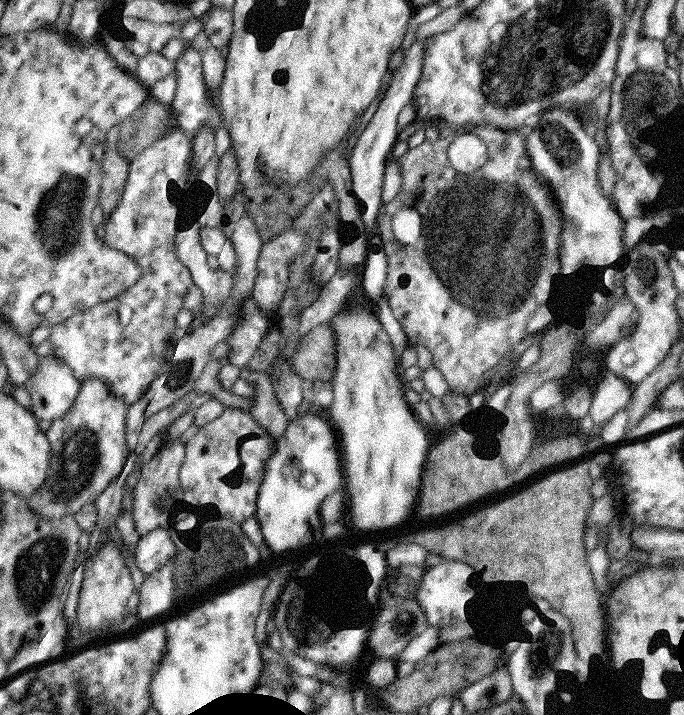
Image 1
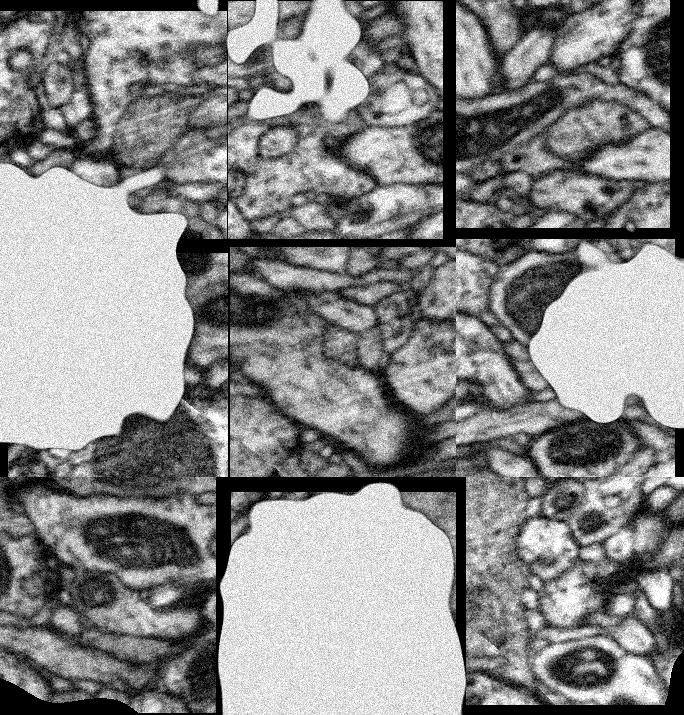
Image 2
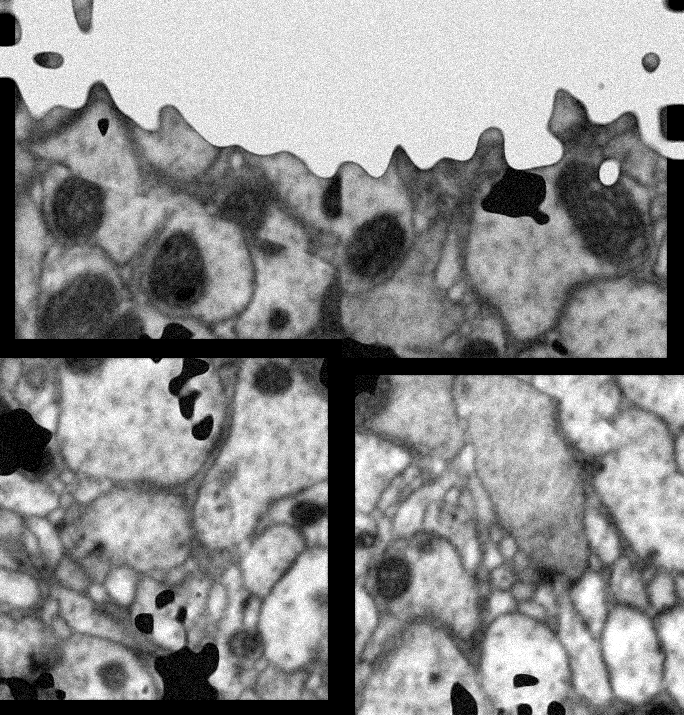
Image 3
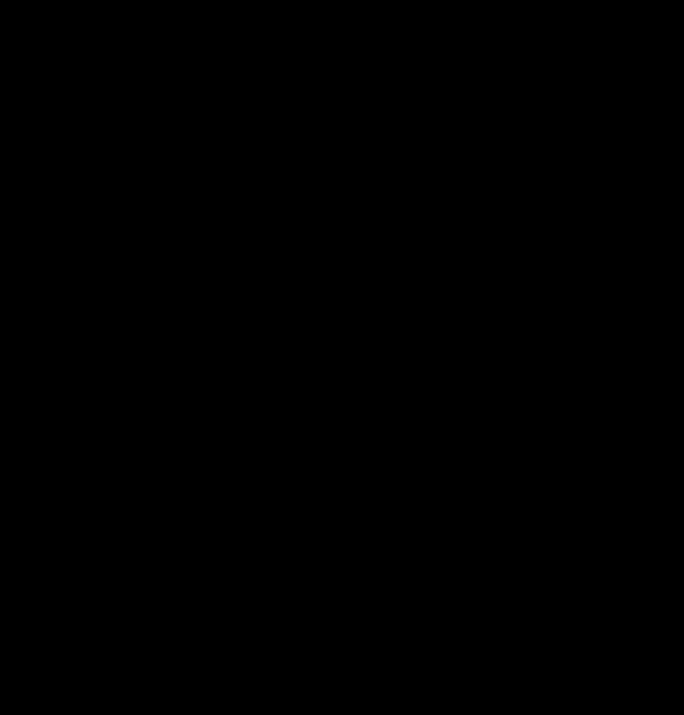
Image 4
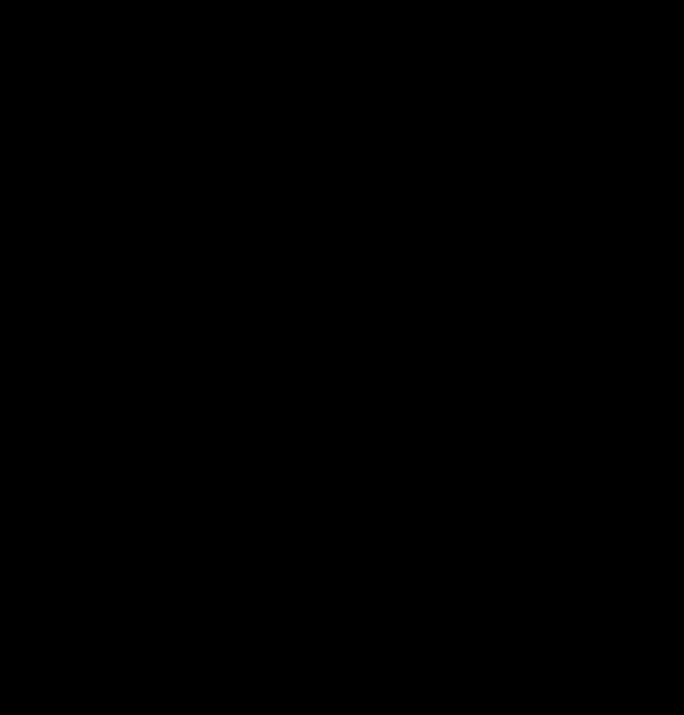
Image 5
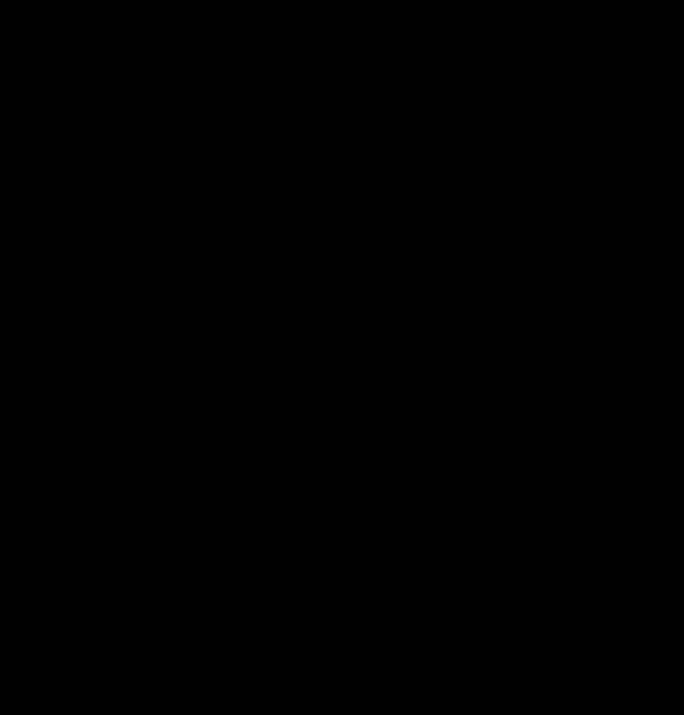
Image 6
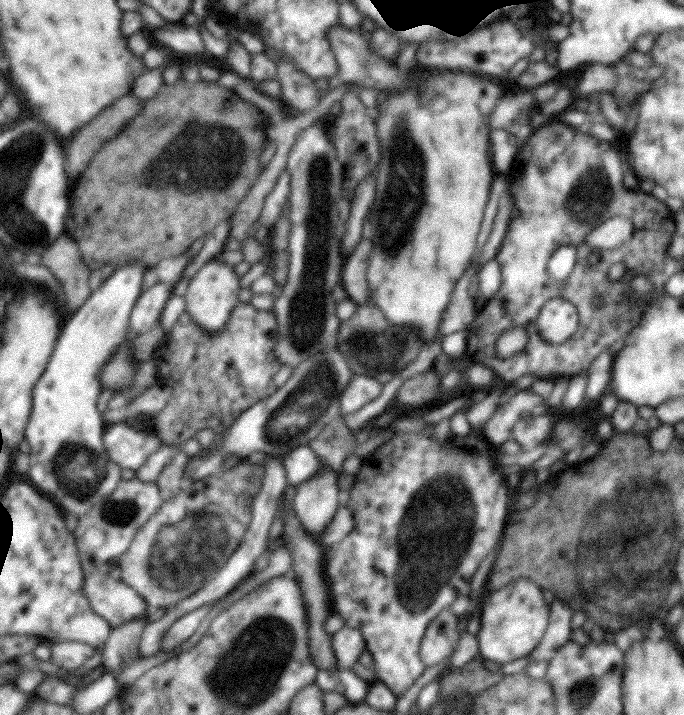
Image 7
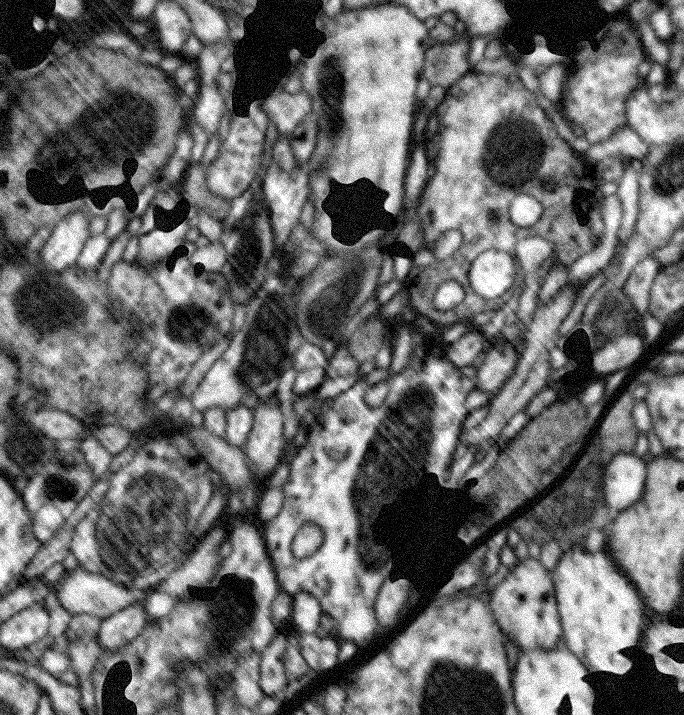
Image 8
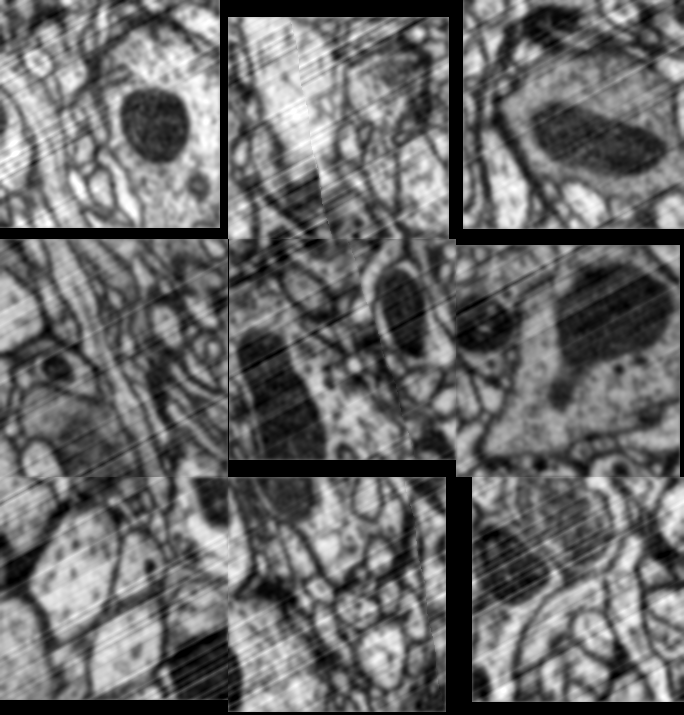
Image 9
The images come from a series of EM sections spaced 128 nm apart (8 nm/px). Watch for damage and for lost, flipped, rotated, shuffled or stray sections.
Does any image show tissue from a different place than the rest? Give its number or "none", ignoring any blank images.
3

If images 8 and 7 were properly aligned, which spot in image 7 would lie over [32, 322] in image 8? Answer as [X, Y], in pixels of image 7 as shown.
[97, 346]

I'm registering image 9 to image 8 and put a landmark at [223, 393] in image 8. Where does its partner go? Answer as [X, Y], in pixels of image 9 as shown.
[456, 404]

